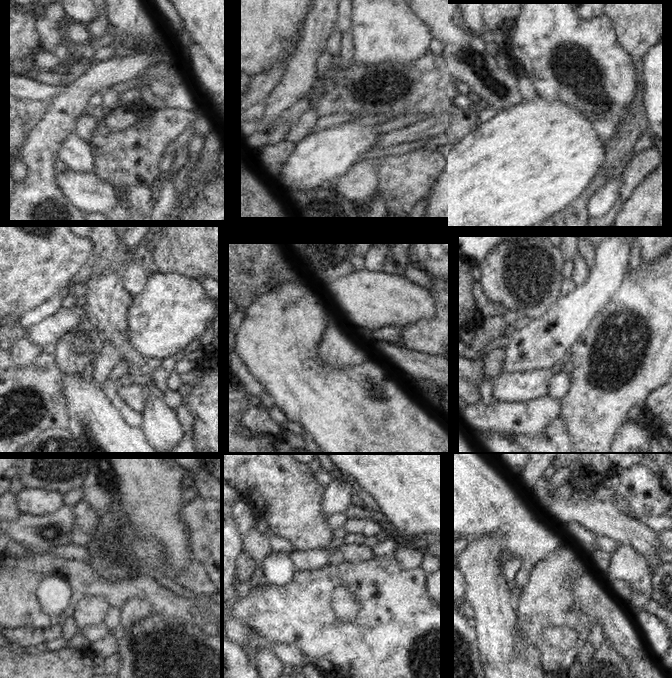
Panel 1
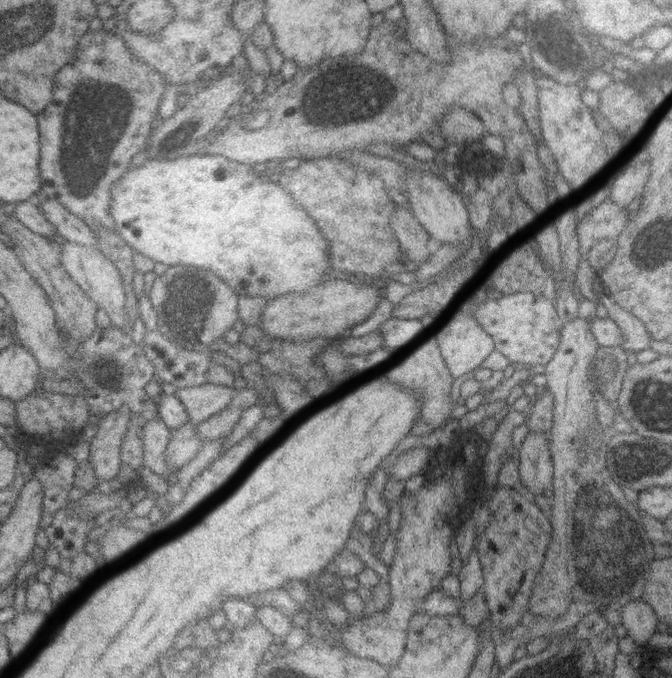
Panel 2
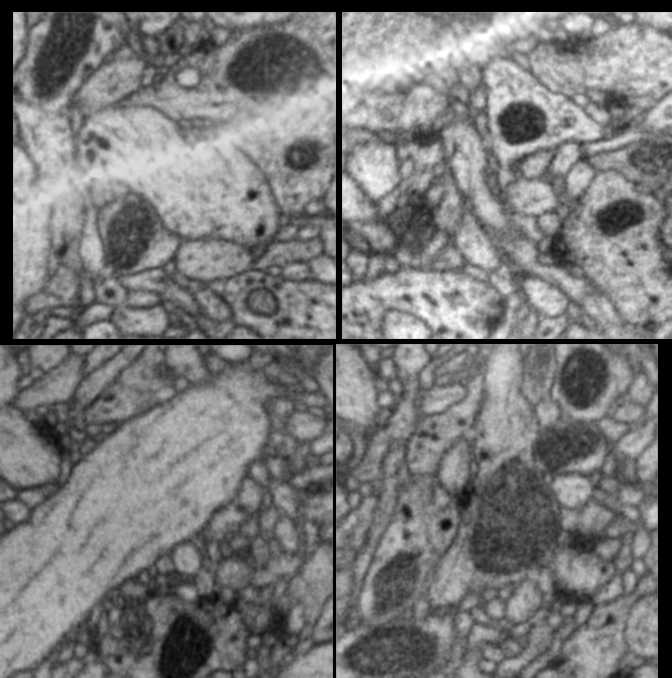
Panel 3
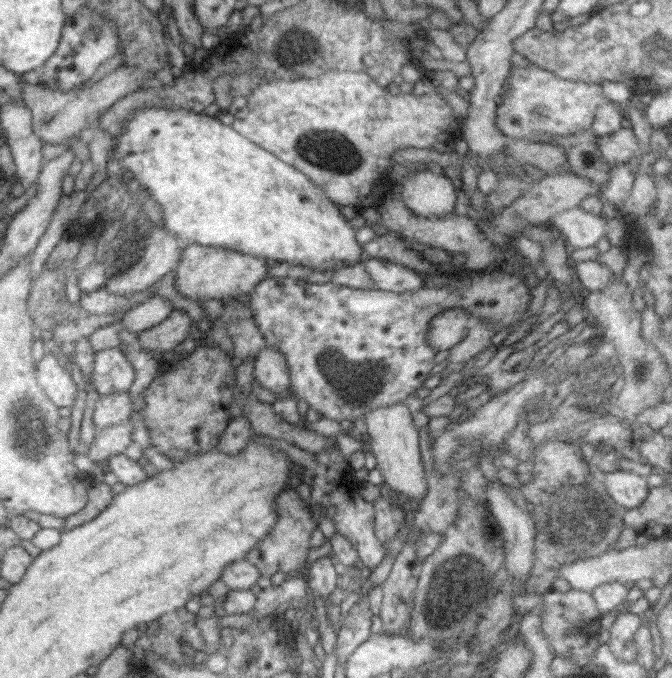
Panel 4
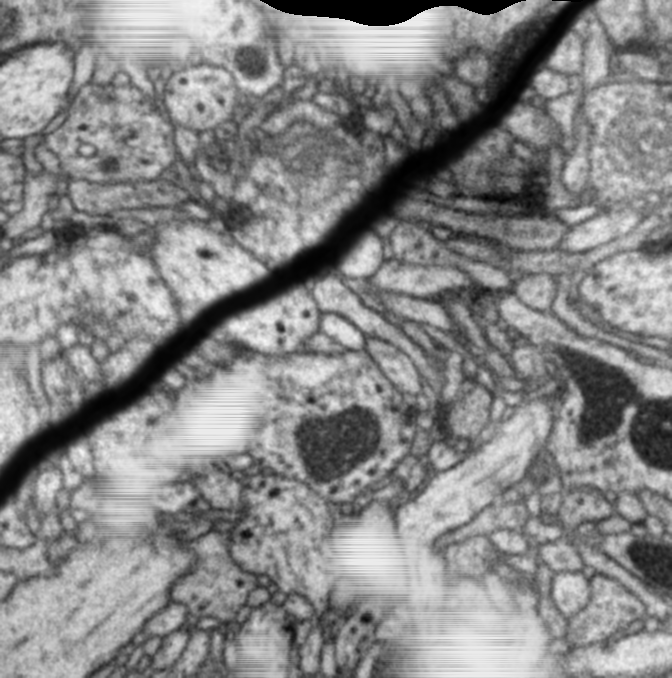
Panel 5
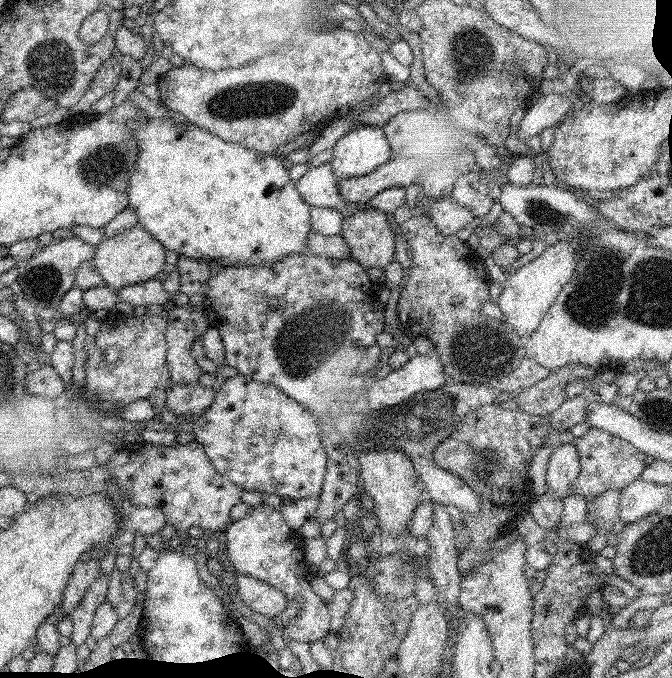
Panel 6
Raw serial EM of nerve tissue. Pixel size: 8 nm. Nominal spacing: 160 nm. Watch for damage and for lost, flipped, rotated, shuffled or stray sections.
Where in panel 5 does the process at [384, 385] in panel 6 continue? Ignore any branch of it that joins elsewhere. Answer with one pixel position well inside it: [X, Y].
[449, 500]

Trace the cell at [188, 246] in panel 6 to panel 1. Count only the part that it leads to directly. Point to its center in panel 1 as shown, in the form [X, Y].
[526, 164]

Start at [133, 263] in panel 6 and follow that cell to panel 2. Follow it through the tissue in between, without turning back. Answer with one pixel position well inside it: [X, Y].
[337, 306]

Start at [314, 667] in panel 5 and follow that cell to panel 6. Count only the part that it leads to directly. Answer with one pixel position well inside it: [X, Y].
[302, 324]

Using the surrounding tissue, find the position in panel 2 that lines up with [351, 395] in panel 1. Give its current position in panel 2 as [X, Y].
[389, 384]

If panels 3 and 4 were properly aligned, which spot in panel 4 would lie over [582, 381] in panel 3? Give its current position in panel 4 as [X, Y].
[647, 381]

